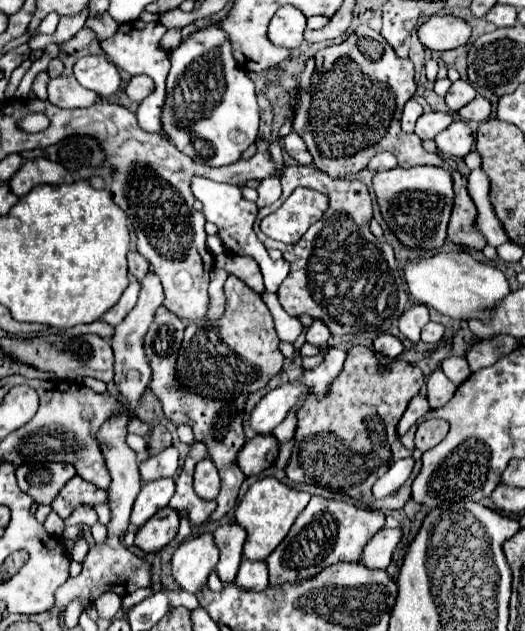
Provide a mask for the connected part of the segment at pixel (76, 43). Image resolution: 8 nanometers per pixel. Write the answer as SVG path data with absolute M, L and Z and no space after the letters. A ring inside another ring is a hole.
M80 29L68 43L64 43L62 45L62 49L66 51L66 53L74 53L74 51L78 51L78 49L82 49L82 47L86 47L90 41L94 41L96 39L96 35L90 31L90 29Z

